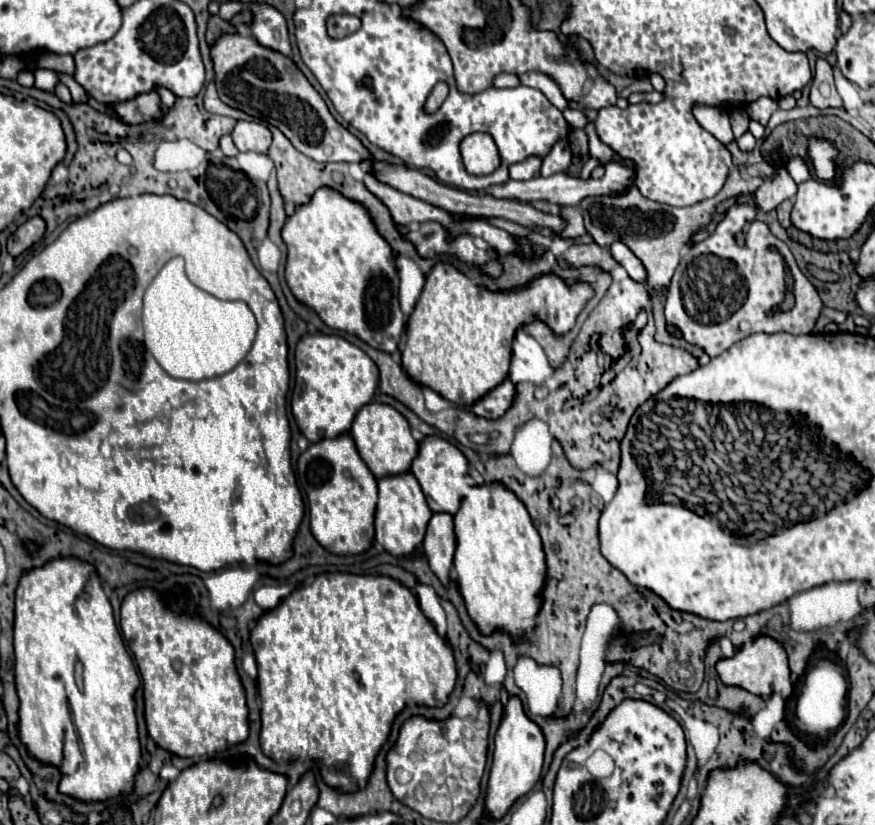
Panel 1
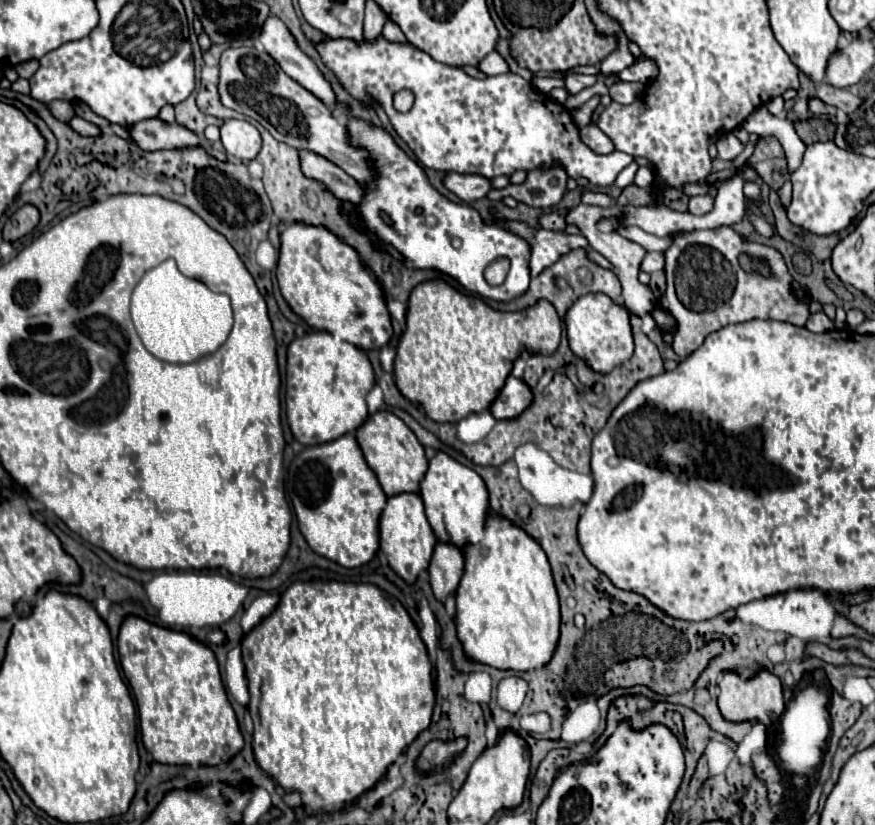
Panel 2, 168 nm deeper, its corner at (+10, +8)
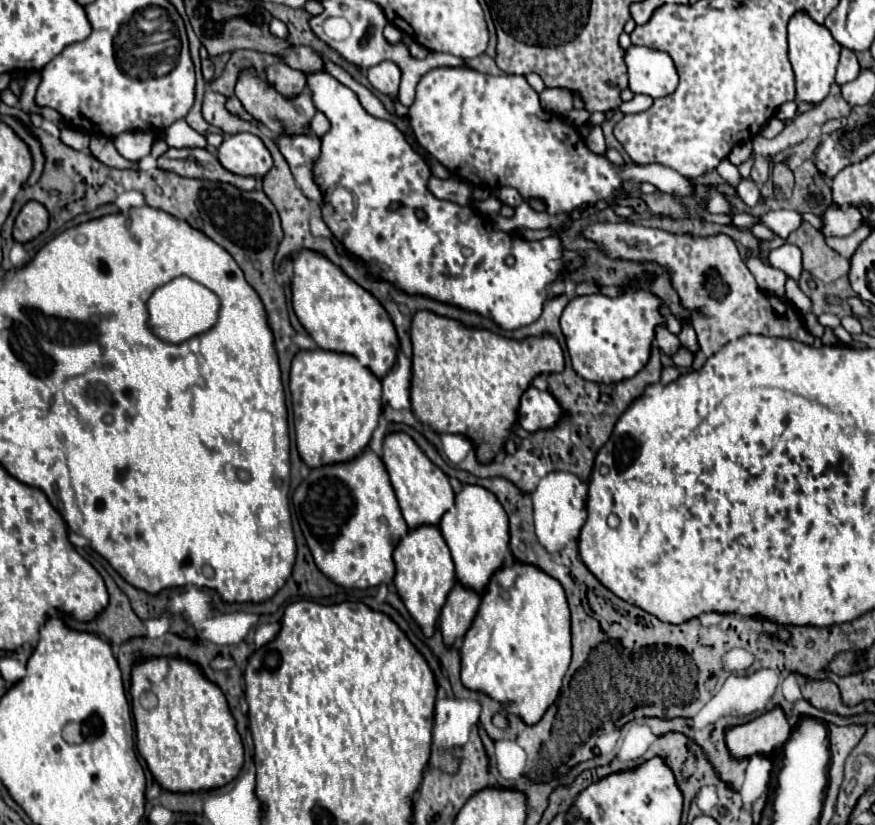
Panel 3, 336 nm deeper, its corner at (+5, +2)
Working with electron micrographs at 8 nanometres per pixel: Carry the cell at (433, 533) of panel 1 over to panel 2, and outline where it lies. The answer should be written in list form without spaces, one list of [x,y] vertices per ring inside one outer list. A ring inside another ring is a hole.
[[[439,542],[433,552],[433,560],[429,566],[431,576],[431,588],[439,602],[445,602],[449,594],[455,592],[459,586],[459,580],[463,576],[463,554],[453,544]]]

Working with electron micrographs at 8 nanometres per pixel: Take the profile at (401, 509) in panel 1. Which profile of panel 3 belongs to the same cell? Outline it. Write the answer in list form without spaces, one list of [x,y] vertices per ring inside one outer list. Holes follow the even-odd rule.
[[[422,524],[418,528],[410,528],[400,538],[400,542],[394,550],[394,564],[396,564],[394,584],[396,584],[400,598],[404,600],[408,612],[418,622],[422,632],[426,636],[432,636],[440,608],[444,606],[446,596],[456,582],[456,572],[454,572],[454,564],[450,558],[450,550],[448,550],[438,526]]]

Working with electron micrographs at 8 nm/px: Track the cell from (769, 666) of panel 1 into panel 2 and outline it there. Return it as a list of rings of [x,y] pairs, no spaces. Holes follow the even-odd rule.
[[[761,670],[751,680],[745,680],[733,672],[725,672],[719,678],[719,688],[721,688],[719,710],[727,722],[761,722],[765,726],[771,726],[775,720],[781,718],[781,714],[785,710],[781,682],[769,670]]]

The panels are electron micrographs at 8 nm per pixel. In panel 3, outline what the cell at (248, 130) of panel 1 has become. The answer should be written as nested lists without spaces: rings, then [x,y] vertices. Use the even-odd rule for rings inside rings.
[[[248,132],[226,136],[218,148],[218,160],[226,170],[242,176],[262,178],[272,168],[272,156],[264,142]]]

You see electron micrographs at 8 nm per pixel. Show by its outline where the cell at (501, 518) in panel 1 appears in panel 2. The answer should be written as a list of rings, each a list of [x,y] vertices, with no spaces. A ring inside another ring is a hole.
[[[491,516],[485,524],[487,542],[469,544],[465,554],[465,574],[457,588],[457,638],[463,646],[463,654],[471,662],[479,662],[485,666],[493,666],[499,670],[515,670],[515,672],[531,672],[549,664],[557,642],[559,642],[559,596],[553,584],[551,566],[547,562],[541,546],[527,536],[521,528],[513,526],[509,520]]]

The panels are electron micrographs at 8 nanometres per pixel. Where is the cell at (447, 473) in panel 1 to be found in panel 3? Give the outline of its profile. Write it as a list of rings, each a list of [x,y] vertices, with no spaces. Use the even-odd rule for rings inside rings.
[[[462,484],[460,492],[454,494],[454,504],[440,518],[442,536],[450,548],[456,578],[474,588],[476,592],[484,592],[488,578],[508,562],[508,516],[500,506],[498,498],[478,484]]]

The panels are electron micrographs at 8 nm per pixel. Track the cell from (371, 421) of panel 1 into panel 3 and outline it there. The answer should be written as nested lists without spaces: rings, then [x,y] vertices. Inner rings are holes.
[[[392,432],[384,438],[382,462],[390,476],[390,484],[396,492],[408,528],[416,528],[420,524],[438,524],[444,510],[448,510],[454,502],[454,490],[446,474],[422,452],[422,448],[406,432]]]

